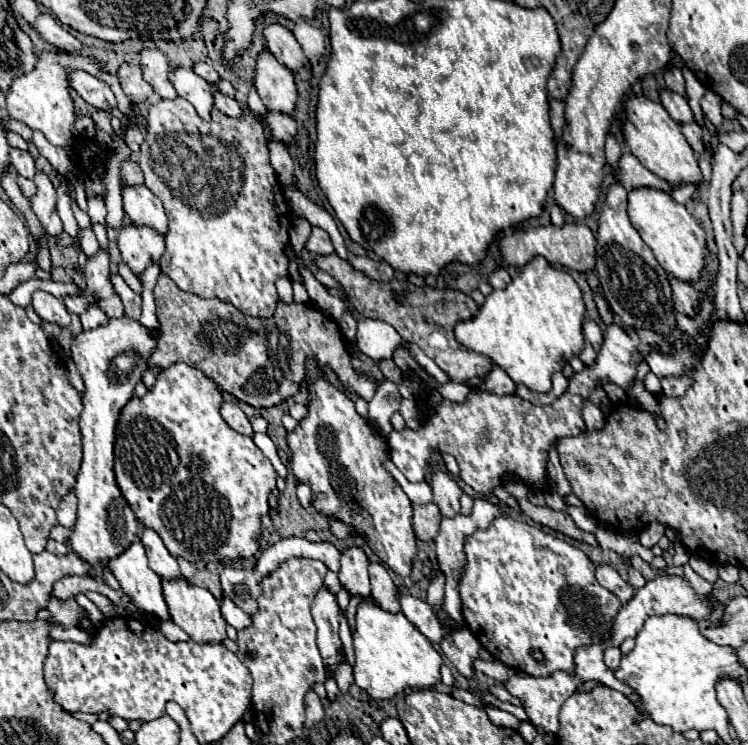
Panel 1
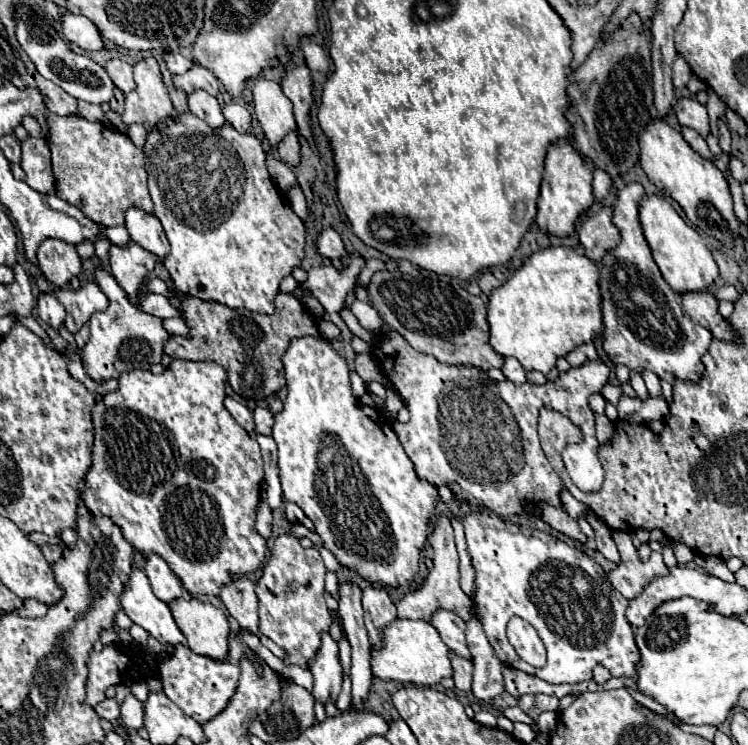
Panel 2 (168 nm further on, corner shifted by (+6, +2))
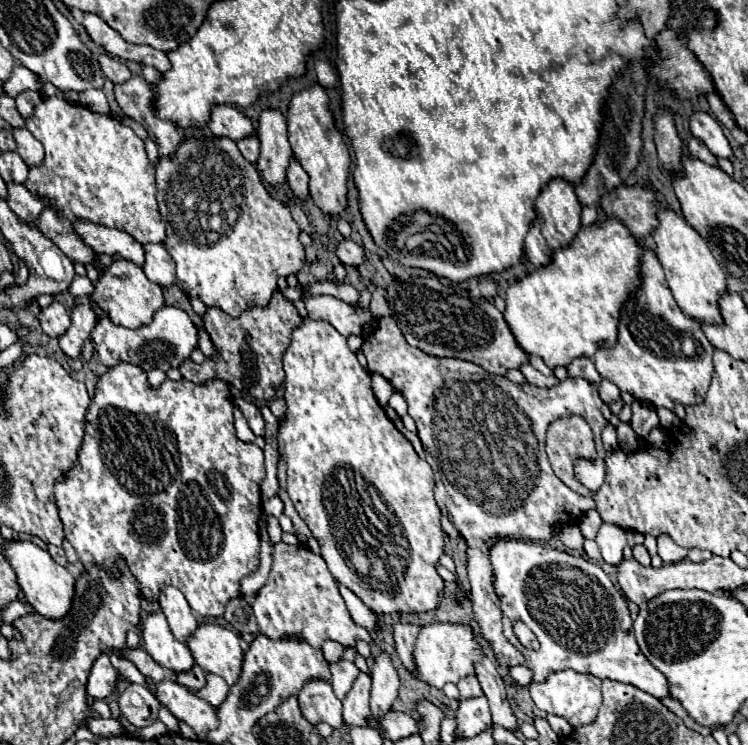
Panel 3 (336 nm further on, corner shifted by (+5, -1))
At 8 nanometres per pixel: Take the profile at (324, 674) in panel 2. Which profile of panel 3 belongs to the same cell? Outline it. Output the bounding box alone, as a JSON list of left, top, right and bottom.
[298,678,342,728]

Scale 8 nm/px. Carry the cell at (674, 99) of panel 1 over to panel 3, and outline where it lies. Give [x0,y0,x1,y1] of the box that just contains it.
[690,112,732,160]

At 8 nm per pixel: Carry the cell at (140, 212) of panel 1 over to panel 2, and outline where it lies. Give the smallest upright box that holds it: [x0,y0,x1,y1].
[125,209,169,261]

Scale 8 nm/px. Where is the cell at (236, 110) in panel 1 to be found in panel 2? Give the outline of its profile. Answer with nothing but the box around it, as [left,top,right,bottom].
[223,103,251,133]

